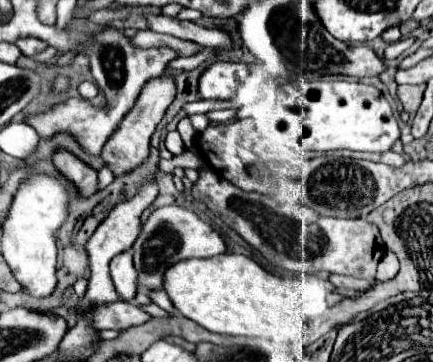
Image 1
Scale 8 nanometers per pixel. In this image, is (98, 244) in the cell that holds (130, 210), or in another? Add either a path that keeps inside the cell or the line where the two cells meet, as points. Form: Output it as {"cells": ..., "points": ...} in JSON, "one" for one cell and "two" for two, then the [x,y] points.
{"cells":"one","points":[[100,235]]}

